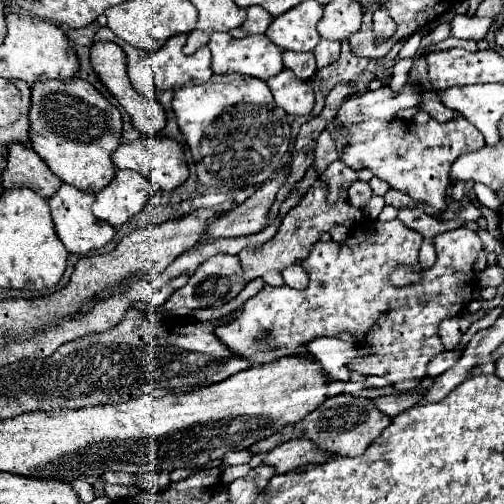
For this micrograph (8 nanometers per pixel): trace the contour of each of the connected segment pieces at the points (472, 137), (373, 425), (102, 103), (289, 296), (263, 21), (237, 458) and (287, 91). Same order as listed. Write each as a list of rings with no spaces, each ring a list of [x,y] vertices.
[[[457,113],[451,121],[439,123],[429,121],[425,125],[413,127],[409,131],[409,124],[396,116],[388,119],[365,121],[351,133],[351,141],[347,143],[347,153],[343,155],[343,163],[351,169],[369,167],[375,177],[387,181],[393,189],[409,195],[413,201],[443,211],[445,203],[445,189],[449,183],[449,171],[453,161],[469,151],[483,147],[483,135],[479,129],[471,127],[471,123]]]
[[[335,395],[335,397],[329,397],[325,403],[321,403],[303,421],[297,421],[293,425],[285,425],[281,431],[273,433],[271,437],[265,437],[265,439],[257,441],[255,445],[251,445],[249,453],[251,455],[265,453],[267,449],[273,449],[275,445],[281,445],[283,441],[289,441],[289,439],[309,439],[319,449],[323,449],[327,453],[357,457],[371,445],[371,441],[375,441],[375,437],[379,437],[379,433],[389,423],[391,423],[391,419],[387,415],[379,413],[379,409],[375,409],[375,405],[371,405],[371,401],[367,401],[365,397]]]
[[[73,77],[67,81],[49,79],[49,81],[35,83],[31,87],[29,123],[31,123],[29,139],[31,139],[33,149],[39,153],[39,157],[47,163],[47,167],[51,167],[51,171],[63,183],[69,183],[85,193],[97,193],[111,183],[111,179],[115,177],[115,167],[113,167],[109,155],[121,143],[121,113],[89,81]]]
[[[365,219],[359,225],[355,225],[349,233],[349,237],[343,243],[337,241],[317,241],[311,247],[311,253],[299,261],[299,265],[309,275],[309,285],[301,291],[291,289],[287,285],[271,287],[265,285],[257,295],[245,301],[243,315],[237,317],[229,325],[215,327],[215,335],[219,341],[225,343],[225,347],[235,355],[251,355],[255,357],[261,351],[281,349],[281,347],[305,347],[317,337],[337,337],[343,331],[349,331],[361,349],[371,349],[365,355],[359,355],[349,361],[349,369],[357,371],[361,375],[383,375],[390,383],[403,377],[420,377],[426,373],[427,363],[445,351],[445,345],[439,337],[439,323],[447,317],[455,317],[471,301],[471,293],[475,287],[473,281],[473,263],[482,252],[482,242],[475,231],[471,229],[453,229],[445,231],[441,235],[433,237],[433,245],[437,251],[437,261],[427,273],[423,275],[421,283],[395,289],[389,283],[389,273],[399,263],[413,265],[417,263],[419,247],[421,247],[421,233],[405,227],[399,219],[393,221],[379,221],[379,219]]]
[[[251,5],[251,9],[247,9],[245,23],[241,27],[231,29],[229,33],[233,37],[247,37],[247,35],[253,35],[253,33],[265,33],[271,21],[273,21],[273,17],[267,11],[263,11],[257,5]]]
[[[245,449],[243,451],[229,451],[229,453],[225,453],[223,463],[225,465],[243,465],[243,463],[249,463],[249,459],[251,459],[251,455]]]
[[[283,69],[281,73],[277,73],[267,81],[267,85],[275,97],[275,103],[287,113],[297,117],[311,113],[315,101],[313,87],[309,85],[309,81],[297,79],[291,69]]]

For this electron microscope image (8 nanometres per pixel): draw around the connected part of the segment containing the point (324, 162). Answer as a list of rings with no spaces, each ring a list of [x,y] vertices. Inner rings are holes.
[[[327,129],[319,135],[317,145],[315,145],[315,153],[313,153],[313,169],[317,173],[323,173],[333,161],[337,161],[337,153],[335,153],[335,141],[331,141],[331,135],[327,133]]]

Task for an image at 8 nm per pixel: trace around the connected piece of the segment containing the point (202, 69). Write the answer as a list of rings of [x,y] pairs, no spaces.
[[[179,33],[175,37],[169,37],[167,43],[154,53],[143,53],[137,63],[127,64],[127,73],[134,89],[148,99],[153,99],[151,93],[168,89],[177,89],[183,85],[203,85],[213,75],[211,71],[211,51],[207,47],[201,47],[193,55],[183,55],[181,47],[185,45],[185,35]]]

